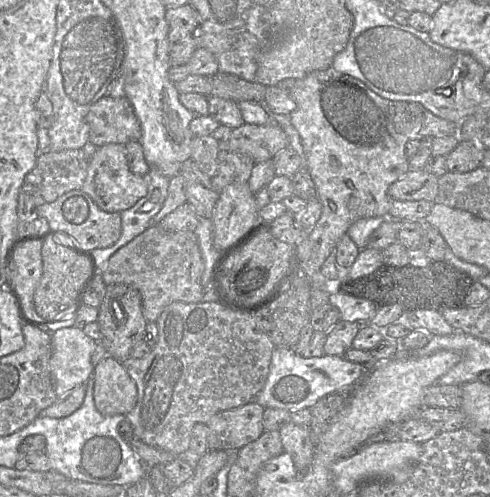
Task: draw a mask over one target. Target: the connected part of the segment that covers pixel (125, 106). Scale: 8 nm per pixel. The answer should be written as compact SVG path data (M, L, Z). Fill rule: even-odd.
M103 96L91 106L86 120L90 128L89 142L93 146L126 145L141 140L141 124L127 97Z

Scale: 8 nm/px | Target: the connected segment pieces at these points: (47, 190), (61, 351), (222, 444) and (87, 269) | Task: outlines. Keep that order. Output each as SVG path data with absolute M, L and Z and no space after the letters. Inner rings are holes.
M82 148L61 151L48 150L38 155L35 167L25 176L19 190L18 224L15 237L21 238L34 233L34 221L39 217L37 213L39 206L54 202L69 191L81 190L87 175L89 159L88 154Z
M75 326L55 330L49 366L57 399L93 379L91 355L96 343Z
M255 401L223 411L214 415L205 425L208 428L208 450L236 452L247 444L257 440L264 432L262 418L264 408Z
M51 237L47 238L42 245L42 277L34 293L35 308L39 316L53 318L70 307L79 287L90 275L91 270L92 261L89 257L58 245Z

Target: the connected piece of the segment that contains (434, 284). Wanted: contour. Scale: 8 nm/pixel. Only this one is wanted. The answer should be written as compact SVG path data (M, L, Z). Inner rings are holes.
M443 259L430 260L424 267L415 267L409 263L405 266L382 264L370 274L349 279L342 292L369 300L376 304L377 309L397 304L404 312L417 310L443 312L447 309L465 307L465 300L474 282L470 274Z

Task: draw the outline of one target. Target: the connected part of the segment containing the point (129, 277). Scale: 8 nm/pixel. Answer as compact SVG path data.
M153 224L118 249L102 268L101 275L106 286L128 284L135 287L141 294L144 317L148 322L156 322L172 302L201 302L203 271L204 261L194 232L168 232L159 224Z

